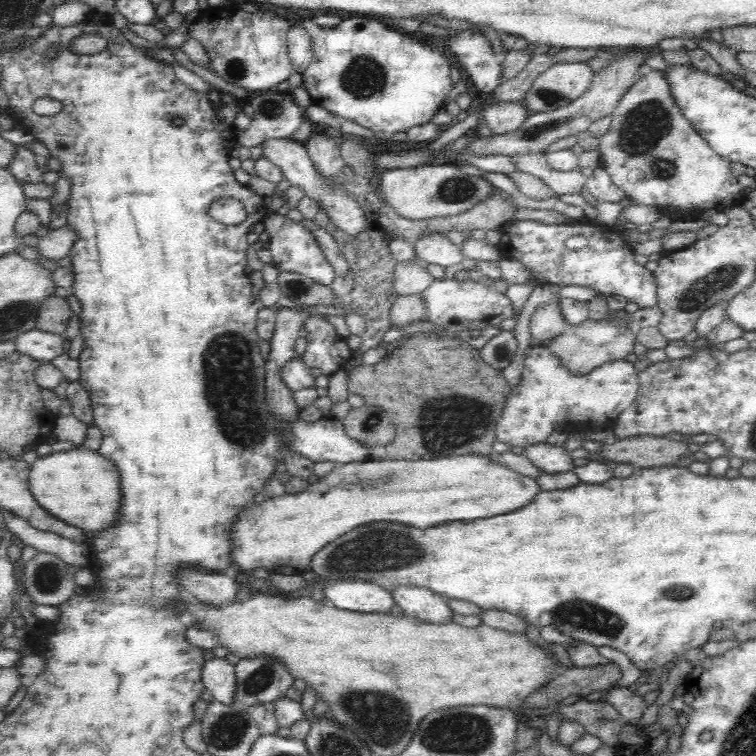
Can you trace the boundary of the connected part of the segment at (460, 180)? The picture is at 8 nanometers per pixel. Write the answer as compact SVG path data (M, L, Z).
M438 162L412 168L387 169L380 180L381 199L390 205L398 216L406 220L430 220L444 216L464 214L482 200L493 196L496 188L480 175L466 175L456 164Z

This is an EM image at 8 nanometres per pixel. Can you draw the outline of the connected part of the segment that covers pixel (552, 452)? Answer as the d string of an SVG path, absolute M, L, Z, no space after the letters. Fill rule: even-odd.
M542 443L528 446L524 450L529 462L541 472L563 473L575 468L569 452L564 450L563 446L549 446L547 443Z

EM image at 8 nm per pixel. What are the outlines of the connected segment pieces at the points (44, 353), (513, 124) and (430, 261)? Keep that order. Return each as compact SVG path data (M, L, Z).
M36 328L19 334L14 341L16 351L44 363L50 363L53 358L64 355L67 349L61 335Z
M502 101L500 104L488 104L483 112L483 118L492 135L504 135L514 132L529 114L521 101Z
M430 230L430 232L422 234L422 236L414 242L413 246L415 247L419 260L423 260L426 265L437 265L440 271L450 268L450 266L456 266L456 264L460 264L460 262L465 259L460 245L455 245L448 237L439 232L431 232Z

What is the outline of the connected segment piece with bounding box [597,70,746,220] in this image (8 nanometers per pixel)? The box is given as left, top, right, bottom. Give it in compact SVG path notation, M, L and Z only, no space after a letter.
M653 70L630 86L611 115L610 130L598 142L600 167L608 172L612 184L635 204L656 206L673 220L696 217L712 208L724 211L746 196L730 171L730 161L708 148L684 118L663 71Z

